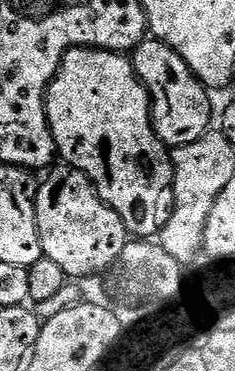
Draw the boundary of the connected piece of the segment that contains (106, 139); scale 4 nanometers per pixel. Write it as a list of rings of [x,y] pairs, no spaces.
[[[73,47],[62,59],[62,64],[56,73],[56,77],[50,82],[50,88],[46,90],[46,116],[50,122],[50,132],[54,138],[54,145],[61,162],[80,169],[93,181],[94,188],[98,190],[100,198],[112,209],[116,209],[116,213],[120,213],[120,217],[126,222],[126,230],[131,236],[145,241],[157,236],[164,224],[166,224],[168,212],[172,207],[168,196],[171,194],[174,185],[174,160],[166,144],[154,131],[150,97],[138,79],[138,74],[134,71],[133,62],[125,54],[116,51],[101,51],[99,47]]]

